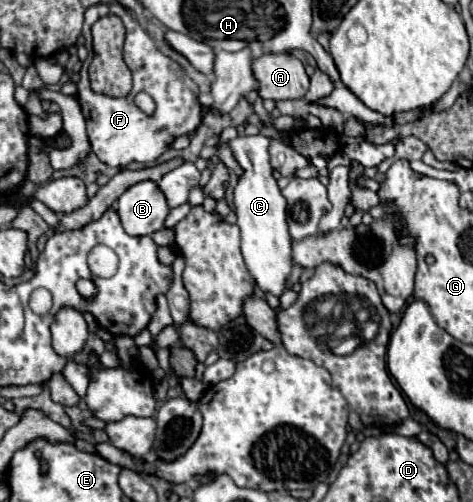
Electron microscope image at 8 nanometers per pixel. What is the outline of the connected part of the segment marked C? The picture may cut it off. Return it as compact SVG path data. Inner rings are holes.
M239 135L229 141L229 149L243 169L243 175L235 187L235 215L241 229L241 253L245 265L261 291L281 295L285 291L285 281L291 273L291 237L285 221L285 197L273 177L273 167L269 163L269 137L265 135Z

